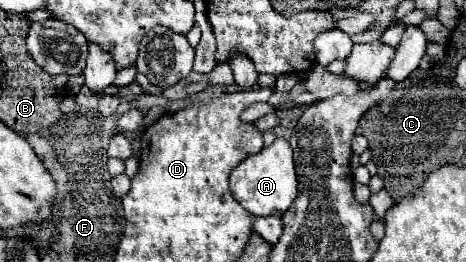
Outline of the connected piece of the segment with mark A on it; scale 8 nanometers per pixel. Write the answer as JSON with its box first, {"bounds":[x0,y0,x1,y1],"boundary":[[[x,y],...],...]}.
{"bounds":[230,139,296,217],"boundary":[[[274,139],[270,147],[262,147],[262,151],[248,155],[242,163],[238,163],[230,173],[230,191],[236,201],[254,217],[258,215],[282,215],[296,197],[296,171],[292,161],[292,149],[286,139]]]}

